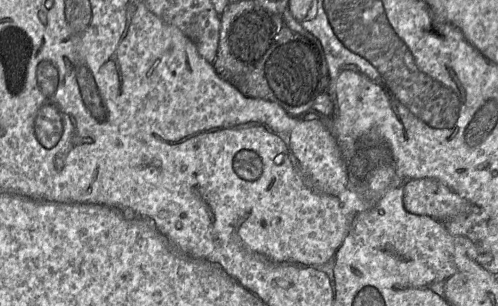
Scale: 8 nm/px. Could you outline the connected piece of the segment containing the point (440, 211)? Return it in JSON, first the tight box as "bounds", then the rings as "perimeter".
{"bounds":[403,178,472,223],"perimeter":[[[431,178],[406,180],[403,204],[407,212],[427,215],[442,223],[468,214],[472,205],[442,182]]]}

